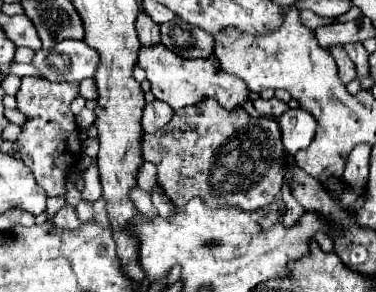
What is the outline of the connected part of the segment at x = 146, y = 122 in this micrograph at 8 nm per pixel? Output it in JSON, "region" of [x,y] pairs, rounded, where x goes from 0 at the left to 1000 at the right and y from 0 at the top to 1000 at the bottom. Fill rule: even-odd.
{"region":[[[410,339],[391,353],[383,366],[383,401],[378,401],[378,435],[388,455],[415,455],[426,449],[436,428],[452,421],[463,380],[452,366],[441,366],[441,353]]]}

